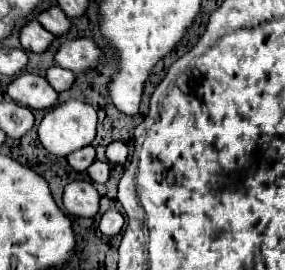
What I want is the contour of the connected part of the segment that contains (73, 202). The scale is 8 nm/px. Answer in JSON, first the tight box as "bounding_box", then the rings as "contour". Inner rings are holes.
{"bounding_box":[64,180,100,218],"contour":[[[74,180],[64,188],[64,206],[70,216],[94,218],[98,212],[100,194],[86,180]]]}

